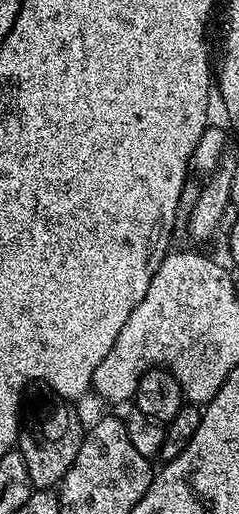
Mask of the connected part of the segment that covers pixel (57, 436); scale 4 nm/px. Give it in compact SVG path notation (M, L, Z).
M43 389L35 399L35 412L28 423L26 420L17 440L17 450L23 454L25 469L29 469L32 488L58 488L81 449L85 423L79 420L78 413L71 407L74 406L68 400L62 399L59 392L50 389Z

